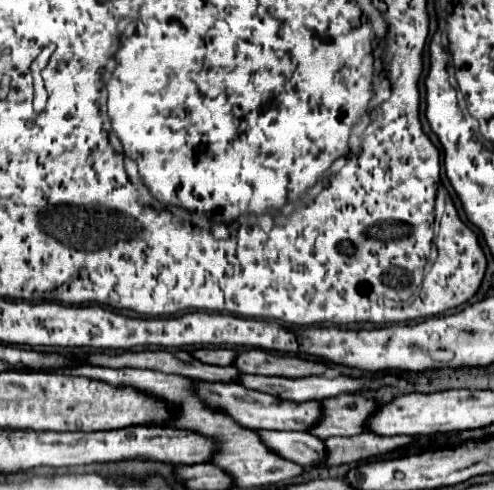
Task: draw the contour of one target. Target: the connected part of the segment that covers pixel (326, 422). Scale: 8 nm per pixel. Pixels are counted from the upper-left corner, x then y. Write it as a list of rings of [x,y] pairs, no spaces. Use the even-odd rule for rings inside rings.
[[[344,394],[322,400],[324,418],[312,432],[326,440],[330,436],[356,436],[366,432],[366,422],[378,408],[378,402],[362,394]]]

